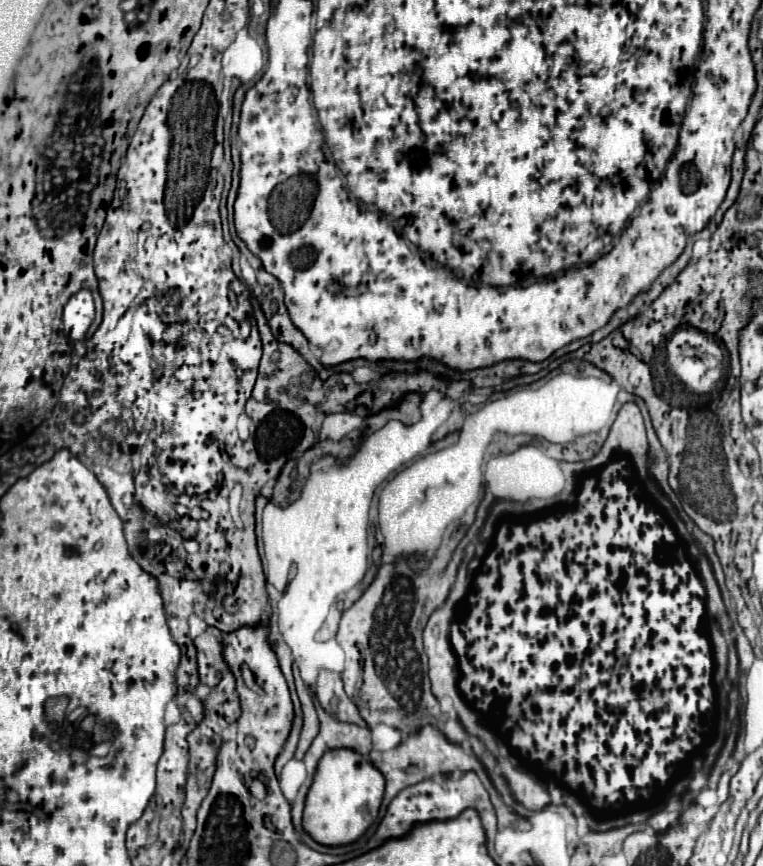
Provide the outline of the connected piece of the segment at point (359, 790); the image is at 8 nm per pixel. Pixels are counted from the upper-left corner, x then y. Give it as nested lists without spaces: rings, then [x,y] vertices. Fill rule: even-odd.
[[[327,751],[319,761],[319,771],[307,793],[303,829],[313,841],[339,847],[357,841],[377,819],[383,799],[383,775],[371,767],[369,759],[359,759],[355,751]]]

